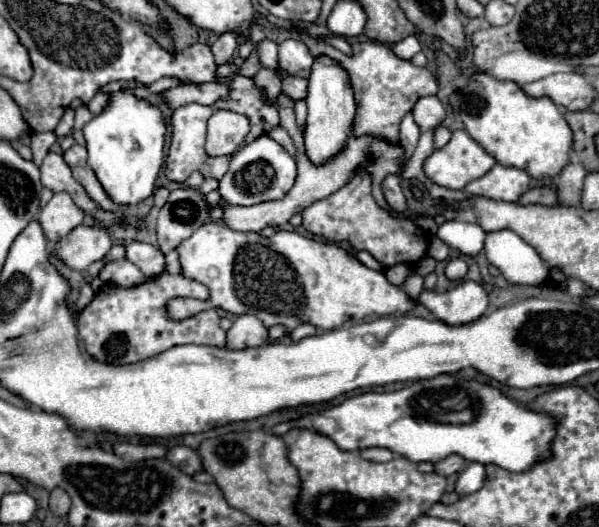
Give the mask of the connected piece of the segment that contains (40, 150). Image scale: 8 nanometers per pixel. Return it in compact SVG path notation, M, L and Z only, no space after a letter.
M48 131L48 133L32 133L32 137L30 137L30 147L32 147L32 151L34 151L34 165L36 167L40 167L40 161L44 161L44 157L46 157L46 153L48 153L48 149L50 149L50 145L56 141L56 135L52 133L52 131Z

